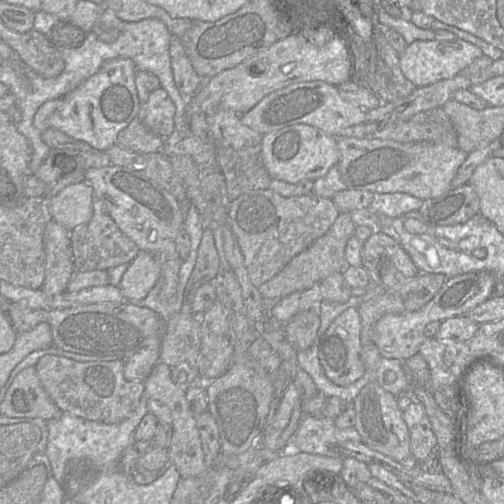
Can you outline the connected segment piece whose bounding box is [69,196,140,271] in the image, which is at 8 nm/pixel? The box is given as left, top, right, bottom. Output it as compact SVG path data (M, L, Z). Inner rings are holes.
M94 196L92 206L91 219L69 231L75 270L109 270L131 262L140 252L138 246L119 229L102 200Z

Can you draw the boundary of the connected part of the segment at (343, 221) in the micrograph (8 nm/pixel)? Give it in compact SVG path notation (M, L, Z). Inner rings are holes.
M341 212L329 230L307 249L293 257L272 279L258 287L262 297L279 300L294 292L307 290L333 273L344 273L348 265L345 258L347 241L355 234L356 225L349 213Z

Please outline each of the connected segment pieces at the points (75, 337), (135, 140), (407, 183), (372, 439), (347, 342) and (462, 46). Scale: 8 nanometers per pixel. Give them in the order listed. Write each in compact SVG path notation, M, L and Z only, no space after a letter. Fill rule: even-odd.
M103 302L55 309L32 309L11 303L6 315L18 334L33 329L40 322L47 322L51 328L54 346L81 355L97 356L99 360L105 361L120 360L124 362L140 349L151 344L160 344L166 331L166 322L156 311L143 304L132 302Z
M137 118L122 129L116 138L116 144L135 153L154 153L162 149L165 139L150 131Z
M337 137L341 177L349 189L372 193L408 193L421 200L451 190L451 182L467 154L459 148L435 143L400 143L385 139Z
M373 380L362 388L351 406L356 415L354 427L365 445L405 467L413 468L417 465L418 462L410 449L409 430L404 422L402 411L397 405L396 396Z
M349 307L319 337L318 357L325 375L338 386L348 386L365 374L361 360L361 318L356 308Z
M460 38L453 41L417 40L400 54L399 67L403 75L416 87L423 87L455 77L482 56L484 53L480 48Z

